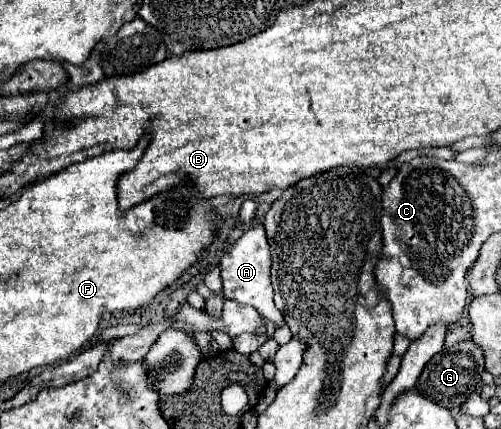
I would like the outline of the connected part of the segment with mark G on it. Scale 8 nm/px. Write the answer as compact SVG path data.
M472 340L458 342L452 348L446 348L430 358L430 362L424 366L420 374L418 390L430 400L434 400L436 404L454 410L460 408L466 402L466 398L476 390L482 372L484 372L484 358L480 356L476 344L472 344Z

